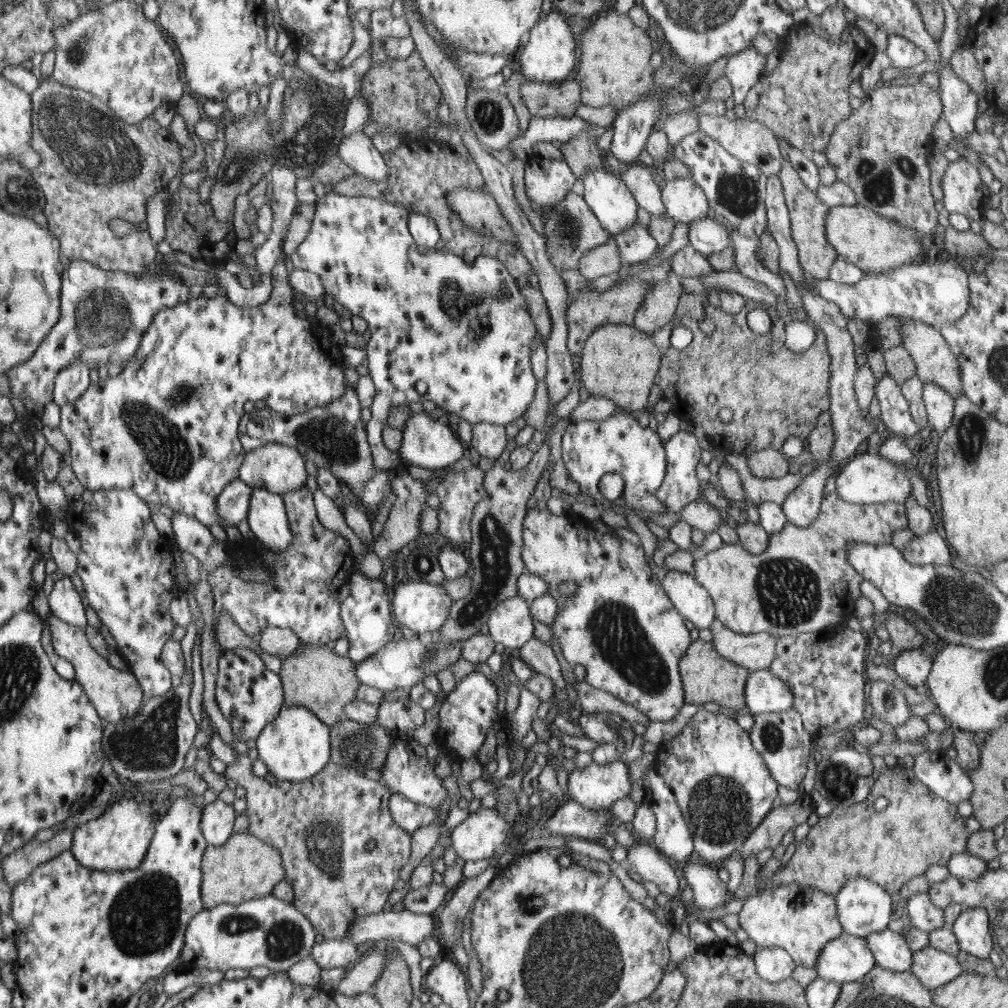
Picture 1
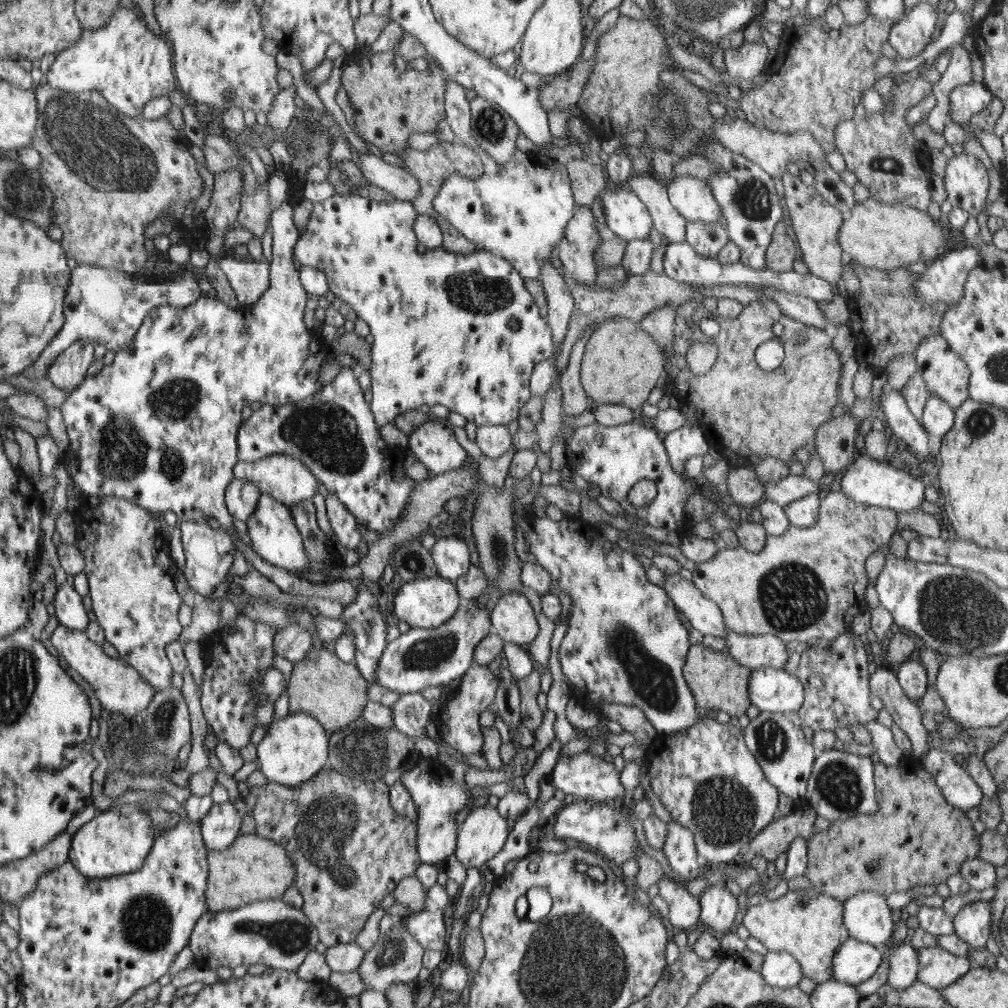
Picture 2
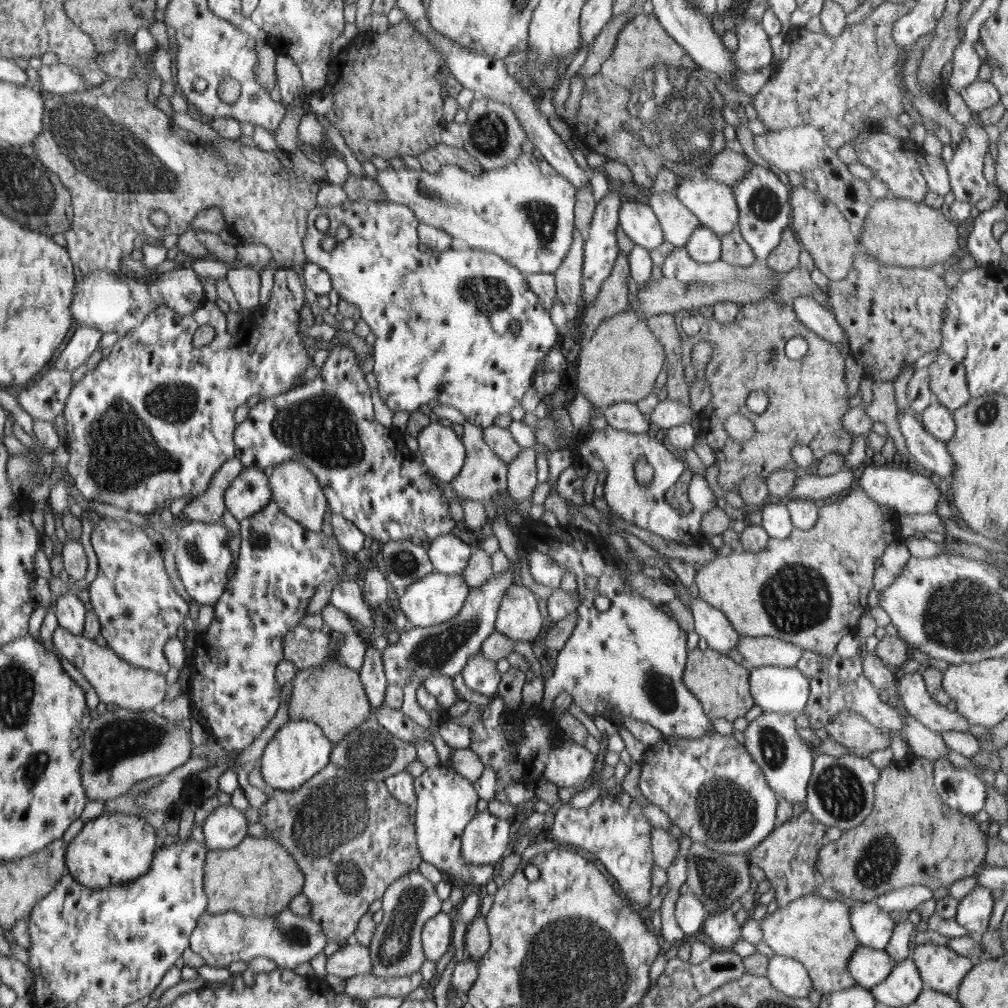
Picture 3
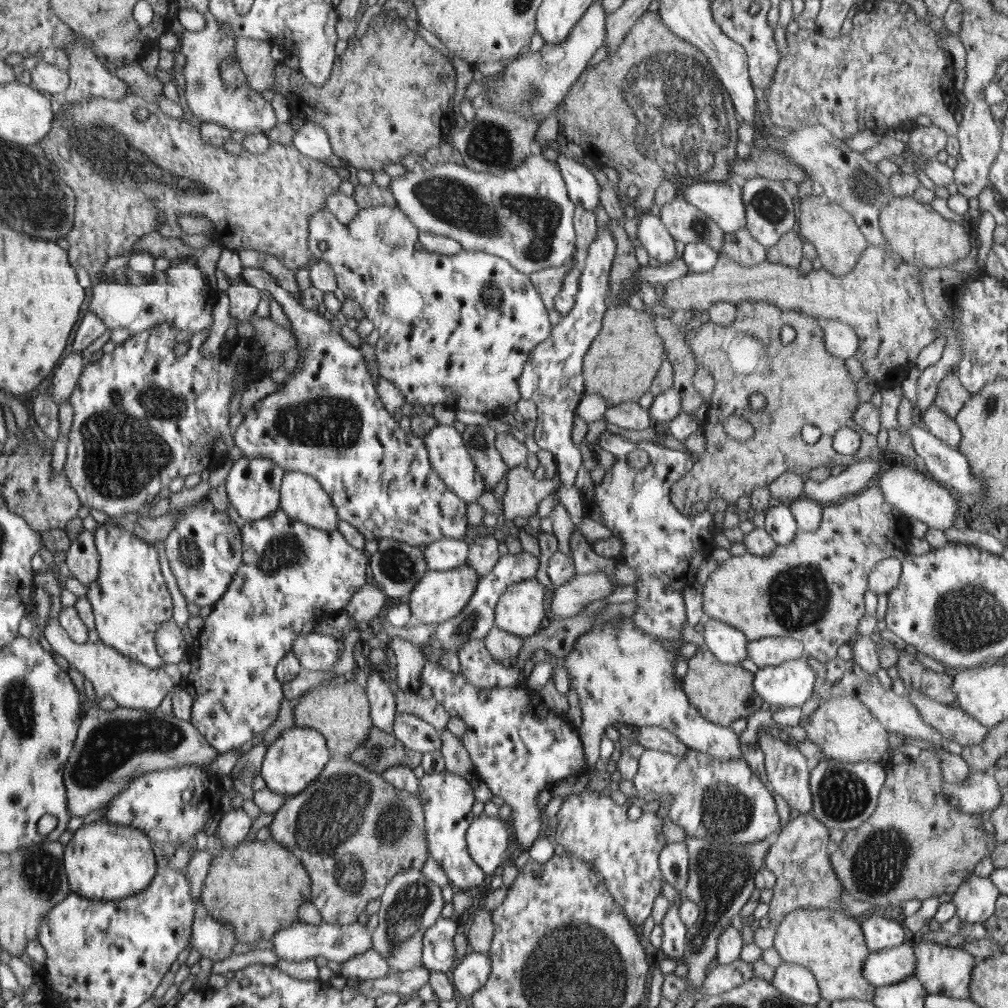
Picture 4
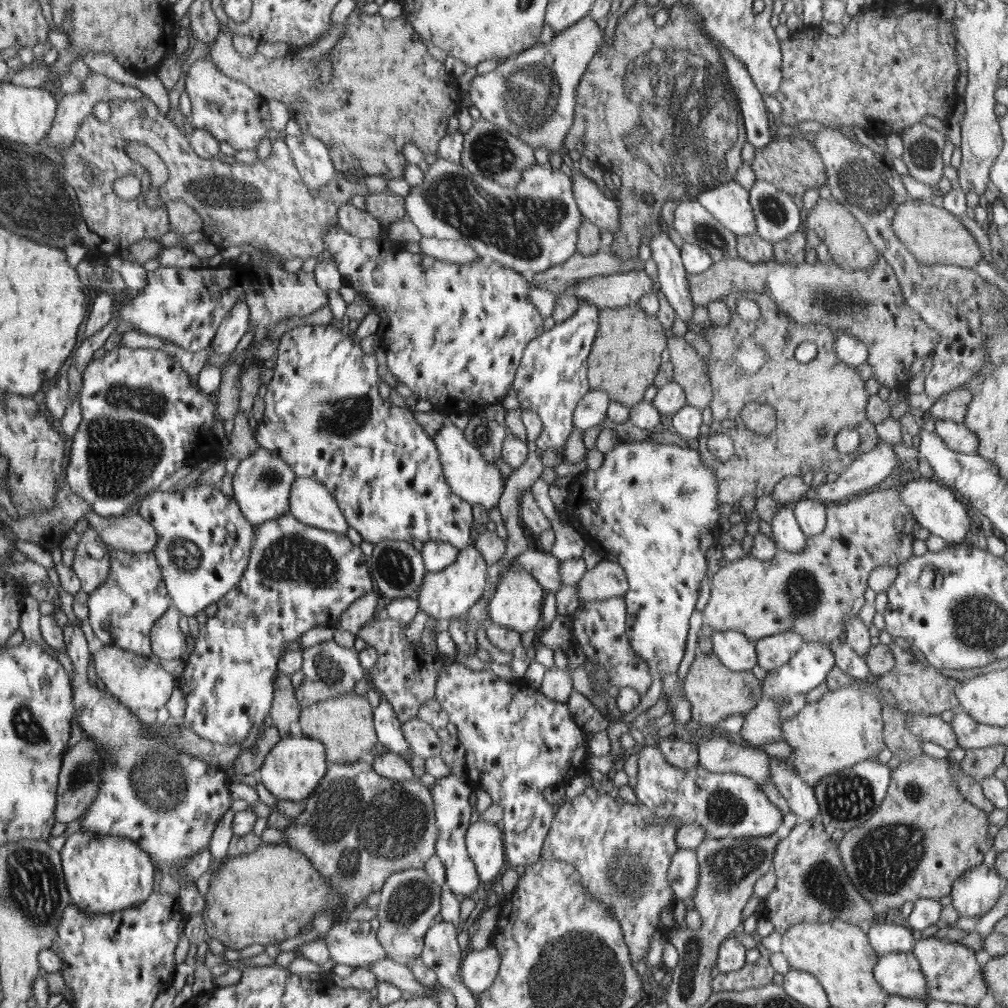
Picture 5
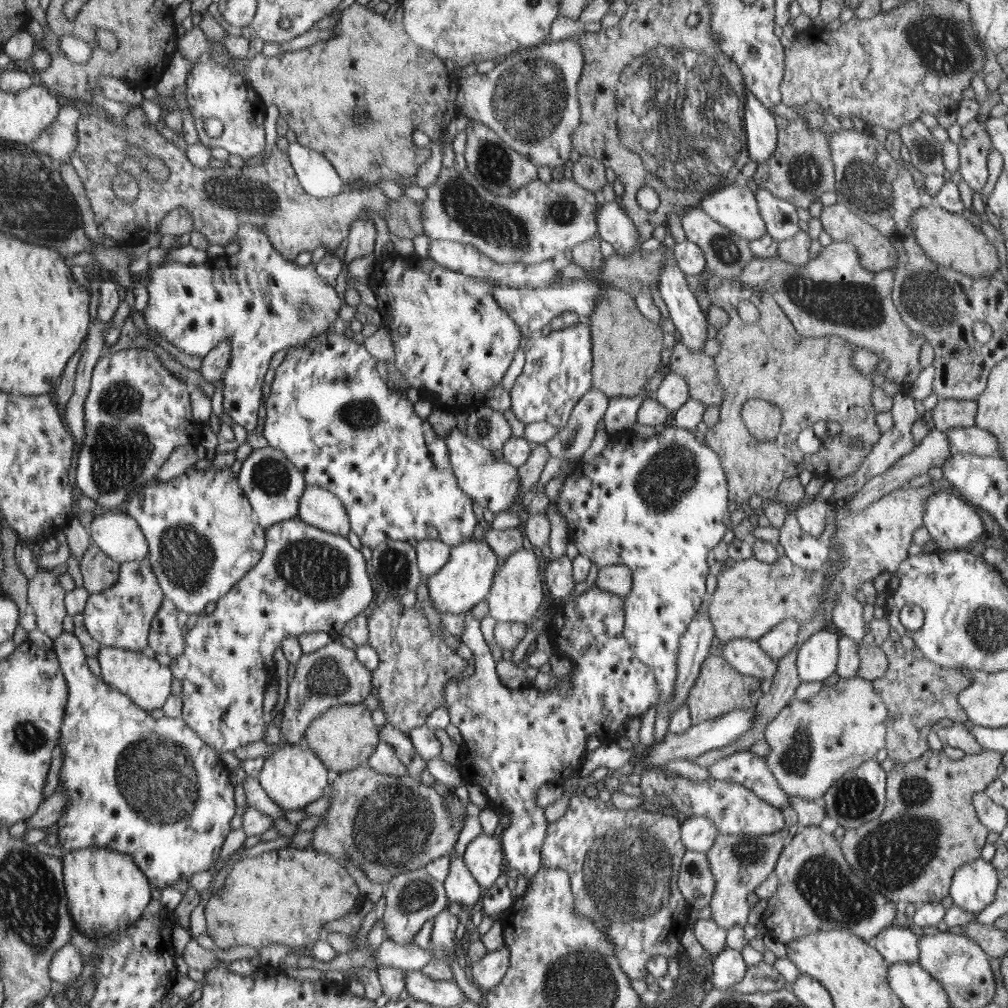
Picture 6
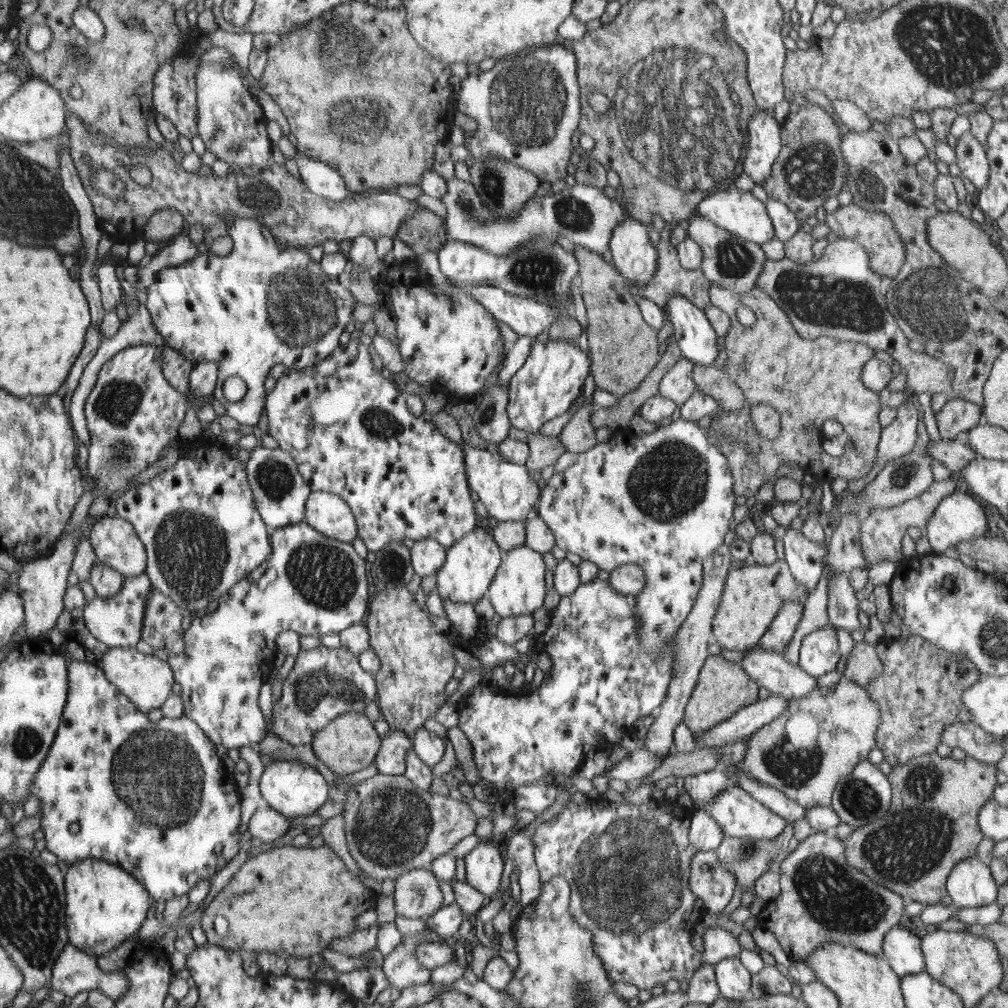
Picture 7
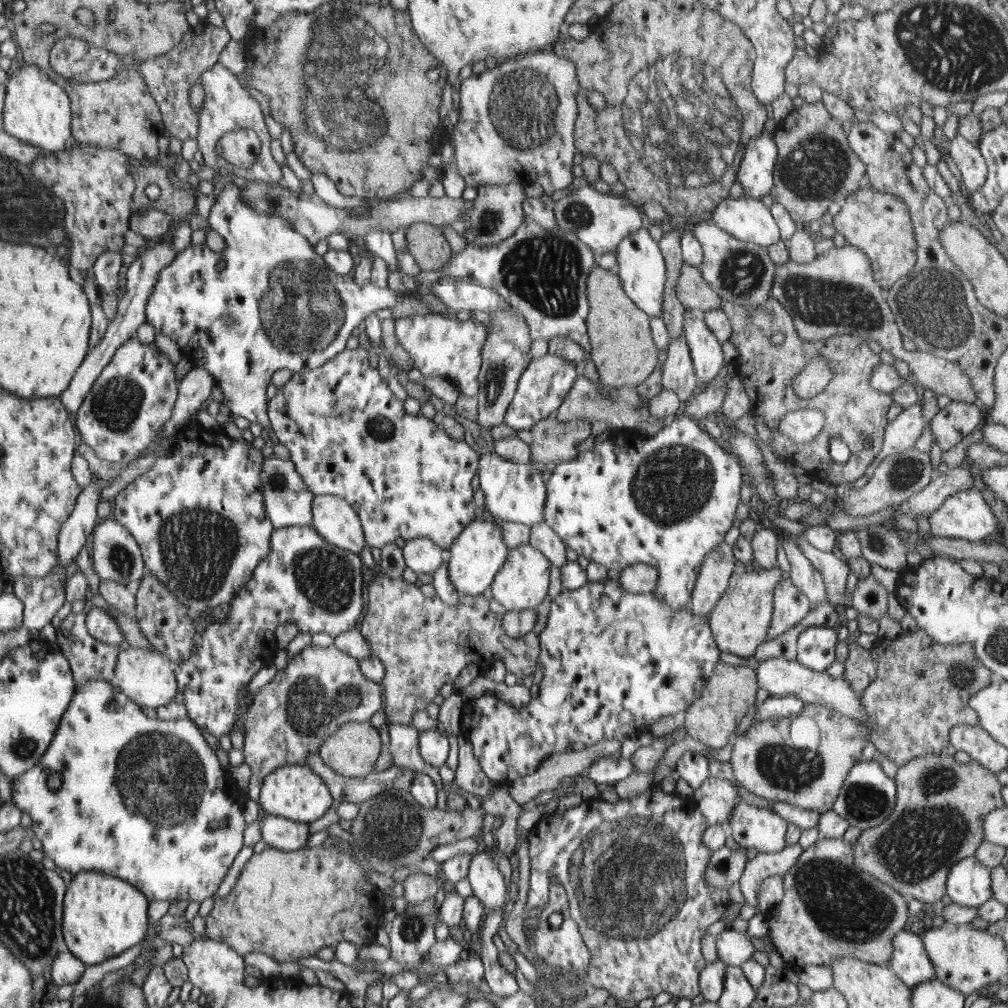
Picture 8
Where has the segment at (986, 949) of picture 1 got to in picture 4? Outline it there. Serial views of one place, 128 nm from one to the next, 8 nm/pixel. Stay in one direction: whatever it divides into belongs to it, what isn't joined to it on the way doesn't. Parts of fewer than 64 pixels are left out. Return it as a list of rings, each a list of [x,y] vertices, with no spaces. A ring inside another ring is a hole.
[[[972,874],[953,893],[952,902],[956,906],[957,917],[966,925],[986,922],[994,914],[994,906],[1000,894],[990,878]]]

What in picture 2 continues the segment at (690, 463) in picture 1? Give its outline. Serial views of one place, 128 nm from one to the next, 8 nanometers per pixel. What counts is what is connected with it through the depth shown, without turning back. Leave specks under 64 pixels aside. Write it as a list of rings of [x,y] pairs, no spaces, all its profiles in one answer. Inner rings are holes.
[[[684,425],[679,429],[664,434],[666,452],[676,473],[685,476],[685,462],[691,456],[704,455],[711,448],[700,427]]]

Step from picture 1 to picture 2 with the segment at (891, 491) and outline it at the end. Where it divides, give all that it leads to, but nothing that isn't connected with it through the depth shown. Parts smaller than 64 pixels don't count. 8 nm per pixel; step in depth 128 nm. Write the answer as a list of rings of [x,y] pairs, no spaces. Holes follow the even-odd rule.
[[[864,454],[854,460],[842,473],[841,490],[856,502],[888,508],[901,513],[921,508],[922,502],[925,500],[924,490],[926,490],[927,484],[925,479],[912,472],[908,473],[908,471],[898,469],[884,460],[874,459]]]

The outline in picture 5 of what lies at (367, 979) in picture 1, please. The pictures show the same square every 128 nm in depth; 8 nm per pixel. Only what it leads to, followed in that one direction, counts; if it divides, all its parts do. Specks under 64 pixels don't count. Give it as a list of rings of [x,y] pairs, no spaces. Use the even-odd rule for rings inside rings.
[[[414,868],[390,876],[381,891],[377,914],[380,922],[377,930],[378,941],[385,947],[388,958],[406,966],[413,966],[419,961],[423,951],[426,931],[435,923],[434,917],[440,912],[442,888],[430,879],[424,868]]]

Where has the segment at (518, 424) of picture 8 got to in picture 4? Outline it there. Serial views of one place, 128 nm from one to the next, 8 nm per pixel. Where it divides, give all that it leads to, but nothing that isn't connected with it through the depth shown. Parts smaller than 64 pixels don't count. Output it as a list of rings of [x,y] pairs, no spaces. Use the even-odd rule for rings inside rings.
[[[610,223],[605,227],[597,226],[598,236],[588,246],[586,257],[586,269],[581,273],[579,282],[579,292],[569,315],[562,316],[560,322],[553,328],[551,336],[541,345],[538,345],[529,353],[529,360],[522,369],[521,376],[521,401],[531,401],[537,407],[537,424],[534,431],[536,444],[542,450],[552,452],[557,464],[557,474],[561,479],[561,486],[557,491],[559,504],[568,511],[572,522],[578,528],[578,524],[582,521],[586,509],[582,503],[582,494],[579,489],[574,486],[574,479],[578,468],[582,466],[582,455],[580,449],[573,442],[573,423],[575,422],[575,411],[577,410],[580,400],[585,394],[585,378],[582,376],[584,366],[584,358],[589,353],[590,346],[597,339],[597,335],[601,333],[602,322],[604,322],[605,311],[608,308],[608,294],[610,291],[610,274],[612,273],[614,257],[617,256],[617,243],[612,236]]]

